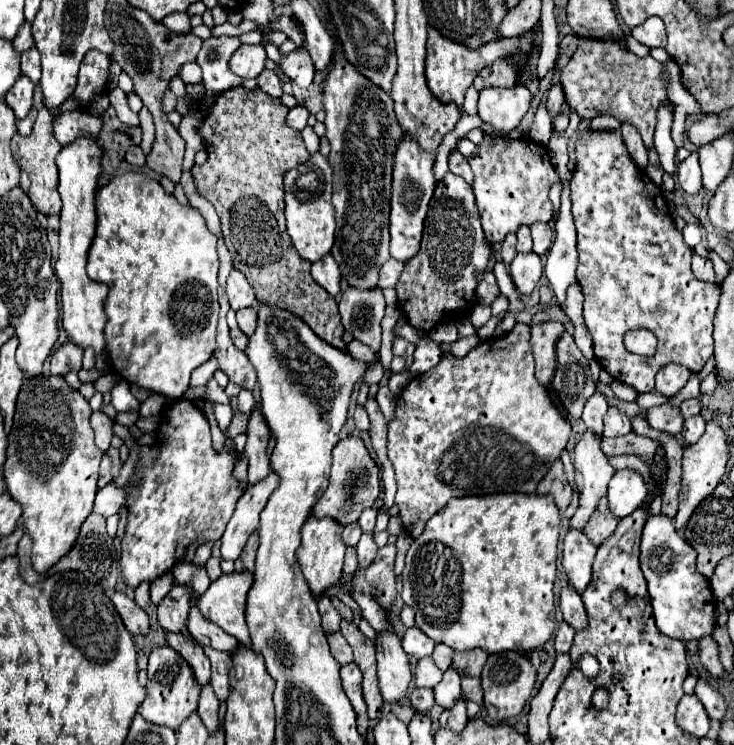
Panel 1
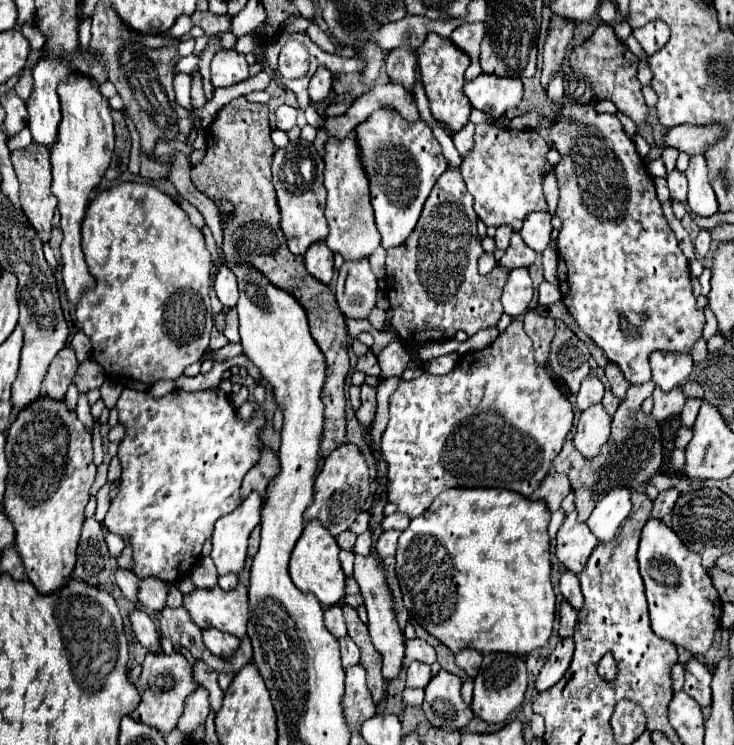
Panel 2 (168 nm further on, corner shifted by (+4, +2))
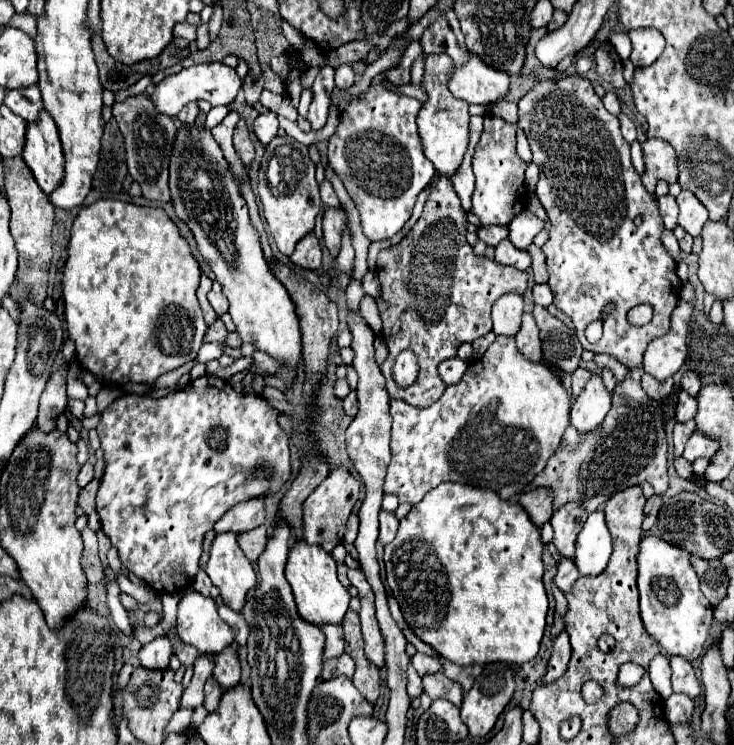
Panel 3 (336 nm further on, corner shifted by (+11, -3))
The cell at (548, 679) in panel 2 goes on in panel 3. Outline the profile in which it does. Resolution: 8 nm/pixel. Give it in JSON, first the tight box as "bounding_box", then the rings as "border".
{"bounding_box":[543,630,571,684],"border":[[[563,630],[555,640],[553,640],[553,654],[549,658],[549,666],[547,666],[547,674],[543,678],[545,684],[557,680],[561,674],[565,674],[567,664],[571,658],[571,644],[569,644],[569,636]]]}

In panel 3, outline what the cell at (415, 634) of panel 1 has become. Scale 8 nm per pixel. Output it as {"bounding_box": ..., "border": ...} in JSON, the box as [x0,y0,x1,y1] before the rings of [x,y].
{"bounding_box":[411,652,443,676],"border":[[[419,652],[411,658],[411,662],[413,662],[413,666],[415,666],[419,676],[435,674],[435,672],[441,672],[441,668],[443,668],[439,658],[433,658],[433,656],[427,656],[427,654],[419,654]]]}

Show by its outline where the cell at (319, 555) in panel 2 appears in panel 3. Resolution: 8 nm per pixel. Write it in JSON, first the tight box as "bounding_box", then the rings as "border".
{"bounding_box":[285,540,351,626],"border":[[[305,540],[297,542],[289,552],[285,576],[293,588],[299,616],[309,624],[323,626],[323,624],[341,624],[343,622],[351,596],[349,596],[347,588],[341,586],[341,582],[337,580],[335,566],[337,564],[331,558],[331,554],[327,554],[321,546],[309,546]]]}

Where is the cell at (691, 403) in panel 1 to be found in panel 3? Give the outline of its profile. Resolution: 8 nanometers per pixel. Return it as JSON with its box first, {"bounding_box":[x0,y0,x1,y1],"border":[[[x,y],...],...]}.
{"bounding_box":[681,370,701,396],"border":[[[687,370],[687,372],[683,374],[683,378],[681,378],[681,388],[683,388],[683,390],[687,390],[691,396],[697,396],[697,392],[699,392],[699,388],[701,388],[699,376],[697,376],[695,372]]]}

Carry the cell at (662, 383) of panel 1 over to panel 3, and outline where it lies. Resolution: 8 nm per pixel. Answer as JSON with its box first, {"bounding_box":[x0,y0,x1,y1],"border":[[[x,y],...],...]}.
{"bounding_box":[643,300,691,380],"border":[[[685,300],[677,302],[677,308],[671,314],[671,328],[667,334],[657,336],[649,342],[643,356],[643,370],[657,380],[665,380],[673,376],[687,354],[687,332],[691,320],[691,304]]]}

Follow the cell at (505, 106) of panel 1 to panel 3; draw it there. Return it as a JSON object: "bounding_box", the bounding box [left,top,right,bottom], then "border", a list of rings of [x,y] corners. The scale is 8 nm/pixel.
{"bounding_box":[449,52,509,104],"border":[[[471,52],[463,66],[455,66],[449,74],[449,90],[459,100],[469,104],[493,104],[509,92],[509,74],[485,66],[481,58]]]}

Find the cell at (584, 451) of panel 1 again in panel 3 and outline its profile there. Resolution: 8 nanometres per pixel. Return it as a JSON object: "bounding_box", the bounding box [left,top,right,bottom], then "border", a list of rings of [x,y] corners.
{"bounding_box":[571,374,611,432],"border":[[[593,374],[571,406],[571,426],[581,432],[591,432],[603,422],[609,408],[611,392],[605,388],[601,374]]]}

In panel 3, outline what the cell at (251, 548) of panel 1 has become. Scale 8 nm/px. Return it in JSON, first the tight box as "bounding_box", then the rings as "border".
{"bounding_box":[237,526,269,562],"border":[[[257,526],[255,530],[243,532],[237,536],[237,542],[241,546],[241,550],[245,552],[245,556],[251,562],[257,562],[257,558],[261,556],[261,552],[267,546],[267,538],[269,538],[269,528],[267,526]]]}

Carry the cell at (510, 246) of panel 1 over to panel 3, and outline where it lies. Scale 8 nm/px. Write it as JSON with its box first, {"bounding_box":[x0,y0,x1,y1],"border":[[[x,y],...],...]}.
{"bounding_box":[477,226,509,246],"border":[[[481,226],[477,230],[477,236],[489,246],[497,246],[503,238],[507,238],[507,234],[509,234],[507,226]]]}

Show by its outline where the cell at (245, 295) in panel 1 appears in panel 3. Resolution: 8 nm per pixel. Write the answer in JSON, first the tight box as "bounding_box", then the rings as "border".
{"bounding_box":[209,282,229,316],"border":[[[213,282],[213,288],[211,288],[211,292],[209,292],[209,302],[211,302],[211,306],[213,306],[213,310],[217,312],[217,316],[221,316],[221,314],[225,314],[227,312],[227,308],[229,308],[229,302],[227,302],[227,298],[225,298],[225,294],[221,292],[221,284],[219,282]]]}

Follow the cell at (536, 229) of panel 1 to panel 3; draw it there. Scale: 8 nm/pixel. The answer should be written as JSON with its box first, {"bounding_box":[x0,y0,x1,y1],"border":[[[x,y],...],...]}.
{"bounding_box":[509,210,543,250],"border":[[[529,210],[519,212],[513,222],[509,224],[509,240],[513,242],[513,246],[517,246],[519,250],[527,250],[527,246],[533,242],[535,234],[543,230],[543,220],[539,220],[535,214],[531,214]]]}

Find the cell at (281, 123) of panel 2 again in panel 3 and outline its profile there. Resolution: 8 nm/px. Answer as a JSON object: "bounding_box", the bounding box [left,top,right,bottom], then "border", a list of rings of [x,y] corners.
{"bounding_box":[253,112,279,146],"border":[[[263,112],[253,122],[253,134],[257,136],[257,140],[263,146],[269,144],[277,136],[277,130],[279,130],[279,122],[277,122],[277,116],[273,112]]]}

